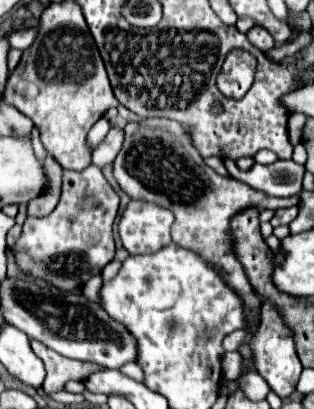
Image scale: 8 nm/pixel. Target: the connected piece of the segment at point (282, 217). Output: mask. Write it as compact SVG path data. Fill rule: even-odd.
M298 206L280 208L280 210L276 210L276 214L274 214L272 220L270 220L270 224L272 224L272 226L280 226L280 224L290 224L290 222L292 222L292 220L296 218L298 212Z

